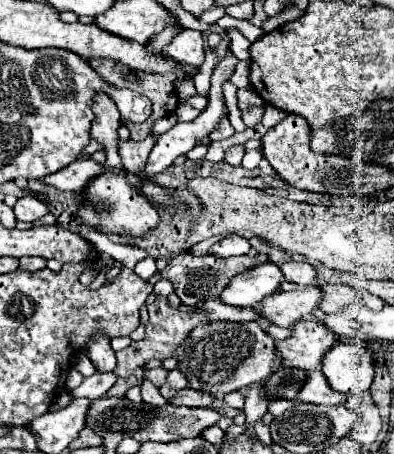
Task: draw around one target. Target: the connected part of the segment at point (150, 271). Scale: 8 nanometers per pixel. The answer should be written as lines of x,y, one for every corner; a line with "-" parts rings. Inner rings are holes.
151,257
145,258
136,264
134,271
143,280
147,281
157,271
156,260

